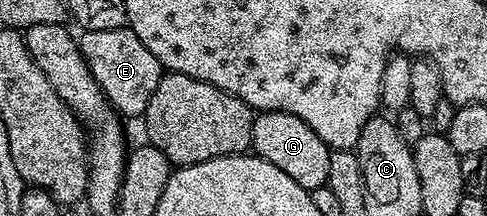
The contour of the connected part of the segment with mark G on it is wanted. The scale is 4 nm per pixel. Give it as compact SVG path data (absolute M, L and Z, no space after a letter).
M286 112L254 115L251 148L256 155L271 162L271 166L279 166L279 170L283 170L283 174L288 174L293 181L299 182L299 186L310 190L326 187L327 162L331 150L325 145L323 138L319 138L319 134L315 134L315 130L311 130L307 122L303 122L303 118Z

